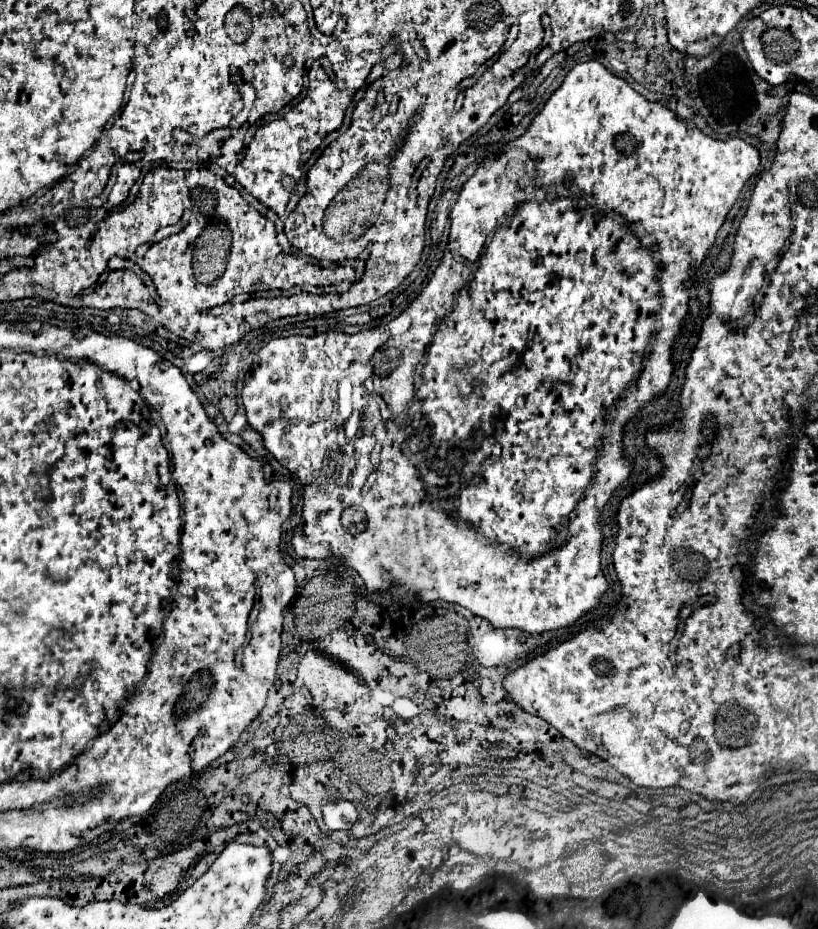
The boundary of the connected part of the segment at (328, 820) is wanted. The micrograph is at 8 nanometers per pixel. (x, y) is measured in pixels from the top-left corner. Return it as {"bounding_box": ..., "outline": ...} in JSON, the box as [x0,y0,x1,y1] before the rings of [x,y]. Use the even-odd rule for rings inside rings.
{"bounding_box":[323,802,357,830],"outline":[[[323,802],[323,820],[329,830],[349,830],[357,820],[357,810],[351,802]]]}

